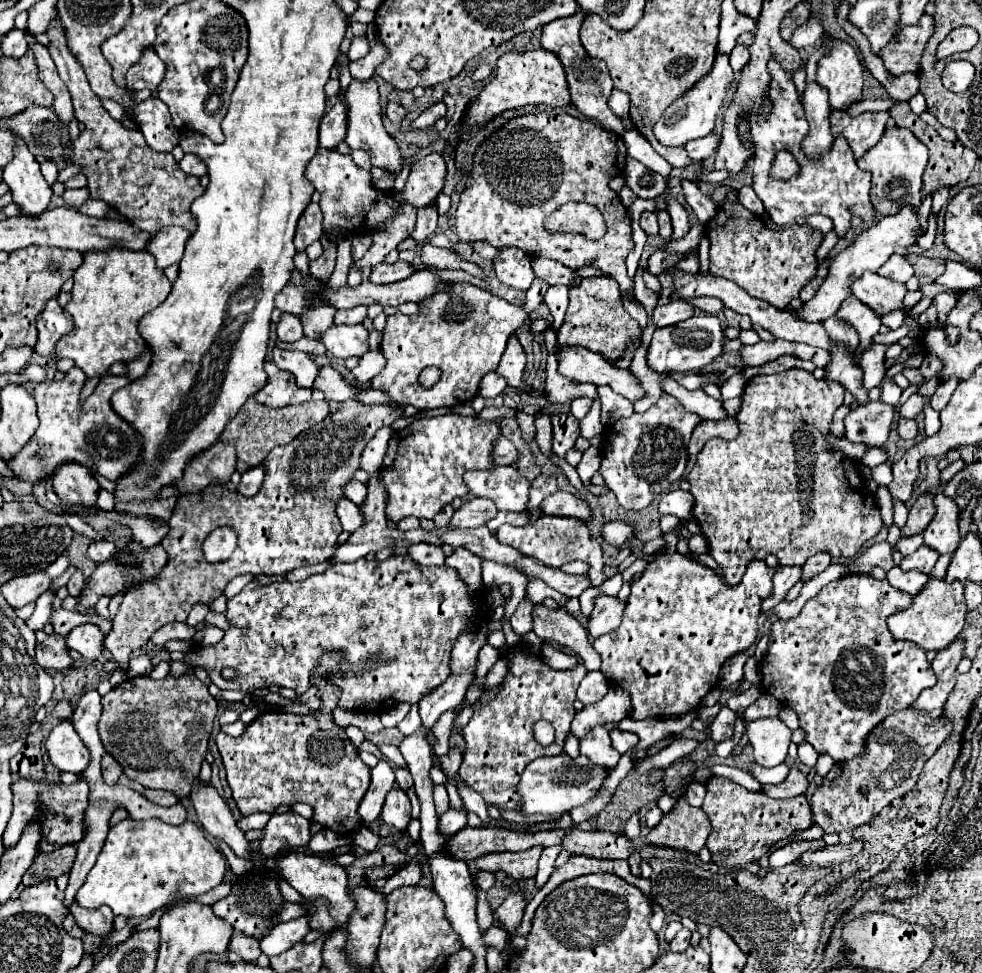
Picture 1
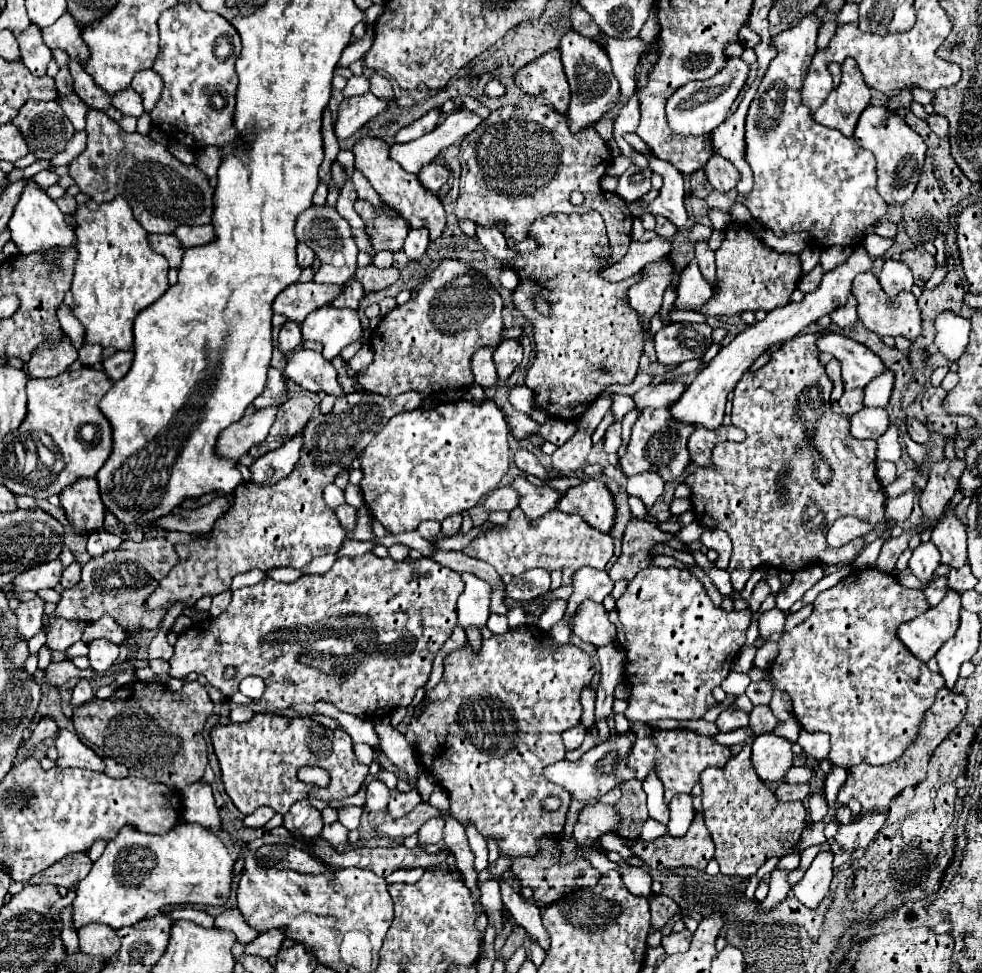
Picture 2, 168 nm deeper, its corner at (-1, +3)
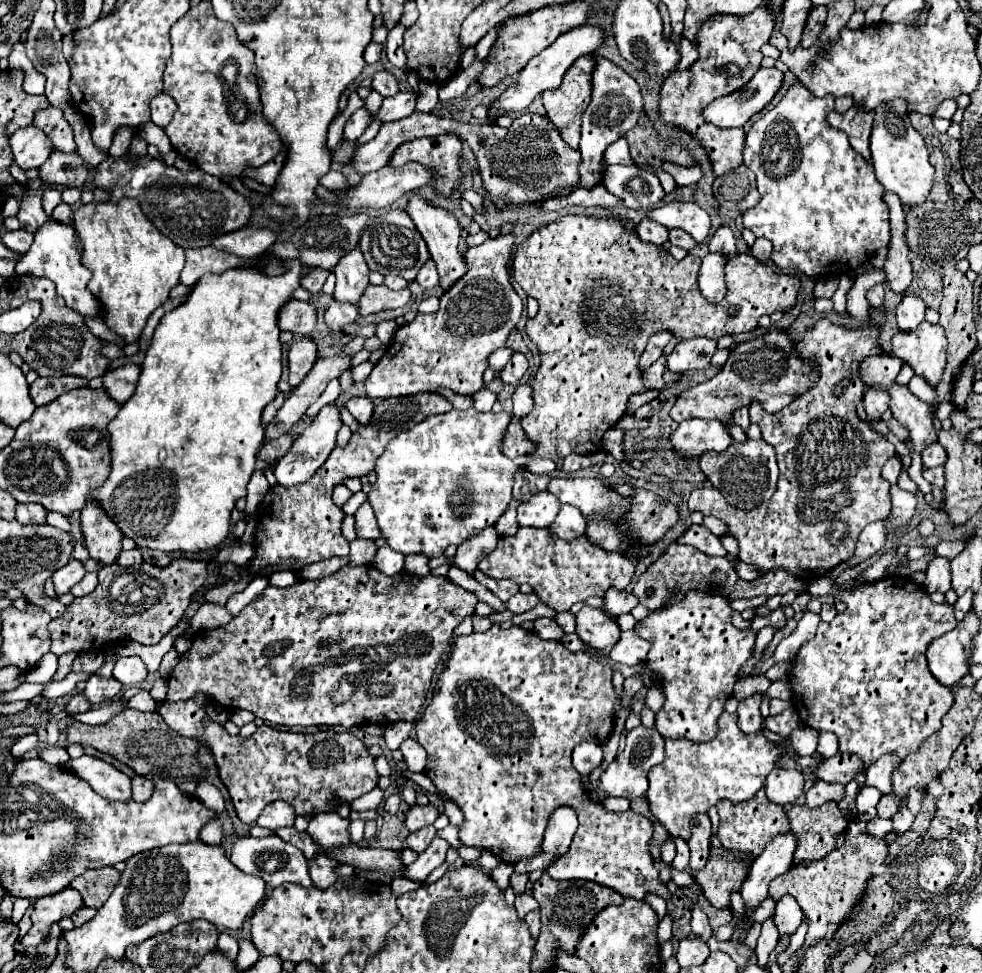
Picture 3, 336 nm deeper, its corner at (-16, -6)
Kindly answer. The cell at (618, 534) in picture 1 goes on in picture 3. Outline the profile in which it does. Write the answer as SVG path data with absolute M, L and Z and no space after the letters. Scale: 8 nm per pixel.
M672 542L666 548L666 552L662 556L658 556L658 560L654 564L650 564L646 568L646 572L638 578L632 594L638 598L638 602L642 606L652 610L652 608L660 608L662 604L666 604L664 596L672 596L680 590L682 592L704 590L704 592L712 592L712 594L718 594L724 598L756 598L756 596L770 598L776 594L786 594L788 590L804 592L804 584L800 580L796 580L794 576L790 576L788 572L784 572L782 568L772 568L766 574L762 574L760 578L746 582L746 580L738 578L736 570L732 568L732 564L726 558L710 558L710 556L702 554L700 550L696 550L694 546Z

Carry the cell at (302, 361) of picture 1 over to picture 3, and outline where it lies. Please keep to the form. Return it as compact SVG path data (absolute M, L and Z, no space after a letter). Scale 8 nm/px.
M354 396L354 398L348 398L344 400L344 406L346 410L358 420L358 422L368 422L370 416L372 416L372 400L368 396Z

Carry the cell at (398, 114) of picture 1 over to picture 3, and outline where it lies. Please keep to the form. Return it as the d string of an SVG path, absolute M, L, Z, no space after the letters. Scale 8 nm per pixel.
M382 70L382 72L378 72L378 74L374 76L372 88L374 88L376 92L380 92L382 96L396 96L396 94L400 92L396 78L394 78L388 70Z

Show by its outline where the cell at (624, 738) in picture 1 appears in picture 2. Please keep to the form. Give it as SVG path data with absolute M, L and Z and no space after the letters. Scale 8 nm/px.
M687 727L683 729L653 729L653 737L635 741L629 753L629 767L635 769L635 777L645 781L649 771L655 771L665 787L665 803L669 803L677 793L691 793L699 775L707 767L725 767L725 761L731 759L731 749L727 745L717 743L711 737L703 737Z

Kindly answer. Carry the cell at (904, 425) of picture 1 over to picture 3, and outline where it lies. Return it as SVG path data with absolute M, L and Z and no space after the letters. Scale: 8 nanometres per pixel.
M934 442L934 444L928 444L924 446L922 450L922 464L926 468L934 468L934 466L942 466L946 462L946 452L944 452L944 446Z

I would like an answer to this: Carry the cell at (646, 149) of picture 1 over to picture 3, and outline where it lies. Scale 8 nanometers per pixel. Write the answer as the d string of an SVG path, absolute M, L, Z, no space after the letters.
M670 202L652 210L646 210L646 218L666 226L668 230L686 230L696 242L704 242L710 234L710 216L694 202Z

